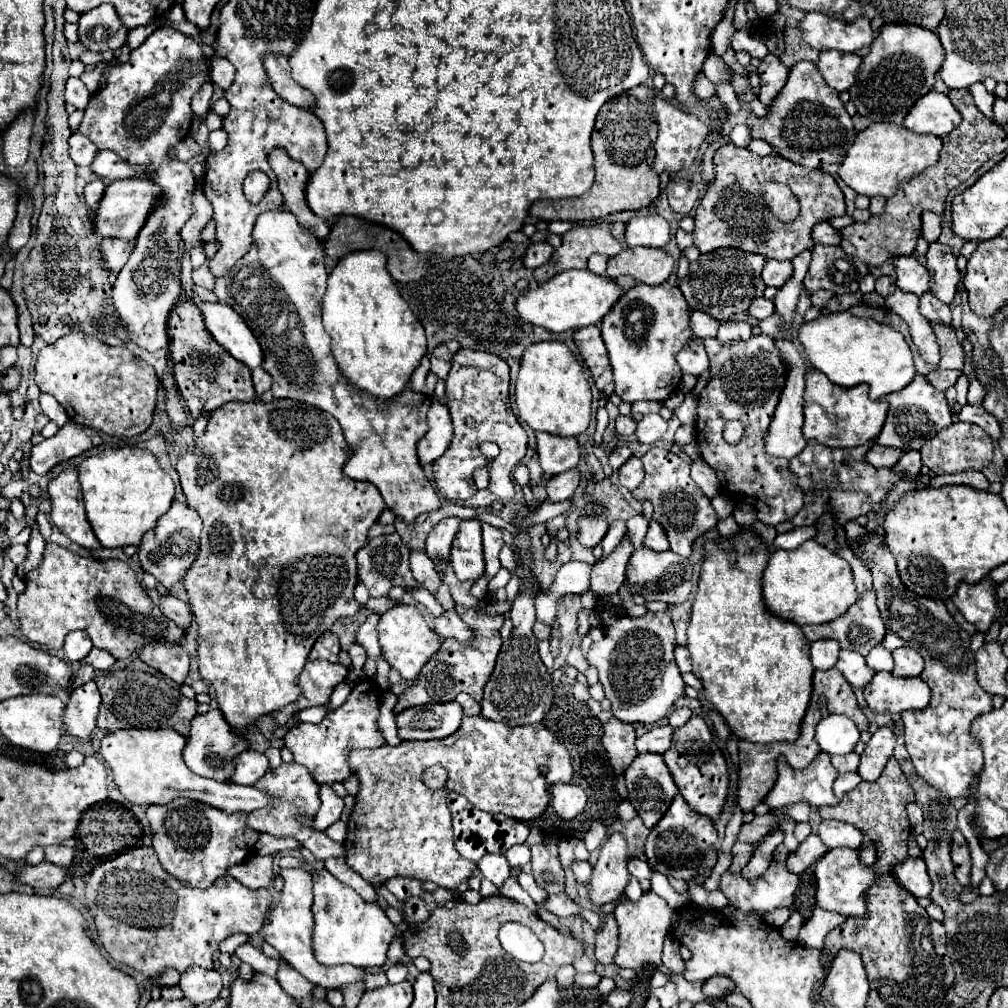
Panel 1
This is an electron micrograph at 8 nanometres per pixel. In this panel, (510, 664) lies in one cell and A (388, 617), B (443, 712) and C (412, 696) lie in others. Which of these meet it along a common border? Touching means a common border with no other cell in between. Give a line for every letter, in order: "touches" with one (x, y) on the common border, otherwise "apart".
A: apart
B: apart
C: touches (491, 673)

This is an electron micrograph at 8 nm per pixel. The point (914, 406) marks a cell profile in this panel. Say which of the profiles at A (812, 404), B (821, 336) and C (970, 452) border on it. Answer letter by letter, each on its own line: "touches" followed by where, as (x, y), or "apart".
A: touches (885, 418)
B: touches (903, 388)
C: touches (935, 434)

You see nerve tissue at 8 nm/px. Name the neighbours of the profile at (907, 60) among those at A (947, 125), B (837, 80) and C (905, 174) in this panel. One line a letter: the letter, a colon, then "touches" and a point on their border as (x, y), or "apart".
A: touches (915, 104)
B: touches (856, 74)
C: touches (887, 121)

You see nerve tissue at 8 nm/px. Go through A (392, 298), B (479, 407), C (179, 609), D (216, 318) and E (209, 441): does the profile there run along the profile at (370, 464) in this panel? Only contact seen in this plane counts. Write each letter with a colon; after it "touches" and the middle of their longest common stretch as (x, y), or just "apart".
A: touches (335, 359)
B: touches (436, 489)
C: apart
D: touches (248, 326)
E: touches (345, 441)

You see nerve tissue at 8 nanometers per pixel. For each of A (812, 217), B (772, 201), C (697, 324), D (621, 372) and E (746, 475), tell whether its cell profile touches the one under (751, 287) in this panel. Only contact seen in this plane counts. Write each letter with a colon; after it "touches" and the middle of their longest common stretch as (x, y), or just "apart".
A: touches (736, 248)
B: apart
C: touches (707, 315)
D: touches (684, 297)
E: apart

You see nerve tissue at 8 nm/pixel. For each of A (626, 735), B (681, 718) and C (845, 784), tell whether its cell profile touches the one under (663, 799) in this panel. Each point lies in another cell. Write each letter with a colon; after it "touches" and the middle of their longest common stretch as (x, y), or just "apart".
A: touches (631, 762)
B: apart
C: apart

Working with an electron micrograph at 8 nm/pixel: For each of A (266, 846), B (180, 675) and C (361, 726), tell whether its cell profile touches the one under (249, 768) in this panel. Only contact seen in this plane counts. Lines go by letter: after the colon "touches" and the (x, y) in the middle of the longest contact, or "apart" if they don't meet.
A: apart
B: apart
C: apart

